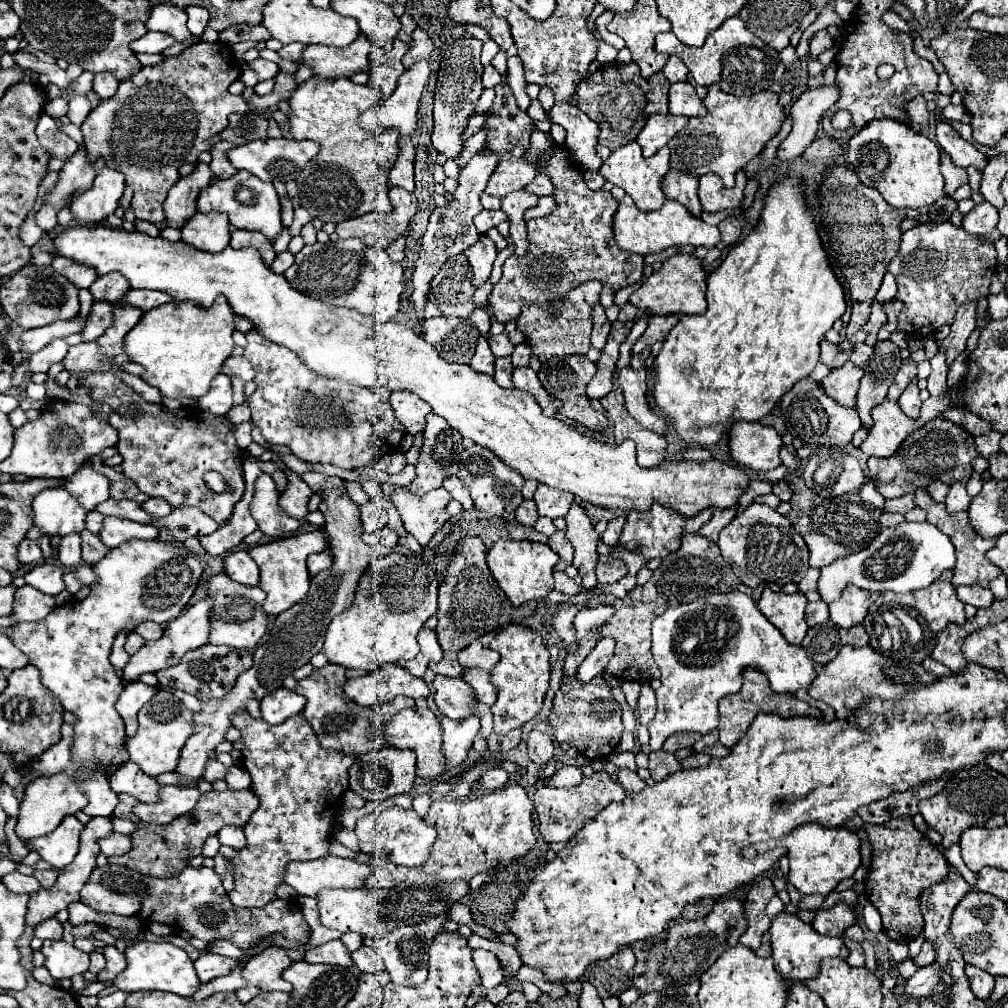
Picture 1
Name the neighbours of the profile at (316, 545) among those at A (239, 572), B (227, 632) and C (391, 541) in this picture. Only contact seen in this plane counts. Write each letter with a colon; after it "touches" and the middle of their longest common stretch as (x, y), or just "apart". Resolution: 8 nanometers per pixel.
A: touches (257, 566)
B: touches (263, 602)
C: apart

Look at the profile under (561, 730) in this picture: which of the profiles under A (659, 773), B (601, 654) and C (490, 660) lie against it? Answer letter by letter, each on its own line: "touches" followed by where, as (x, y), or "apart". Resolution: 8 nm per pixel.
A: apart
B: touches (590, 680)
C: apart

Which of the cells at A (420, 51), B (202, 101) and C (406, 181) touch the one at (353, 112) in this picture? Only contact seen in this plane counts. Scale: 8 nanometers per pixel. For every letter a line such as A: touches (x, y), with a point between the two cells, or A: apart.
A: apart
B: apart
C: touches (394, 162)

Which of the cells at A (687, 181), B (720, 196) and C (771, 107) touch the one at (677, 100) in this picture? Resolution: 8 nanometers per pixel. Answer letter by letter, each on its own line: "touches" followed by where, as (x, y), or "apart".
A: apart
B: apart
C: touches (701, 116)

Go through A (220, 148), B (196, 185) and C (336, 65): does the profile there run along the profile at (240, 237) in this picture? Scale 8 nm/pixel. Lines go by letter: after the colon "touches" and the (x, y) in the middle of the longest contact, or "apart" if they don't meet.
A: apart
B: apart
C: apart

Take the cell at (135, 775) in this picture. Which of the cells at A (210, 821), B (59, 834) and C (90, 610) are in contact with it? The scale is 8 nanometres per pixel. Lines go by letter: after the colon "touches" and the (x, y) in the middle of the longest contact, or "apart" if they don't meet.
A: touches (130, 795)
B: apart
C: touches (111, 787)

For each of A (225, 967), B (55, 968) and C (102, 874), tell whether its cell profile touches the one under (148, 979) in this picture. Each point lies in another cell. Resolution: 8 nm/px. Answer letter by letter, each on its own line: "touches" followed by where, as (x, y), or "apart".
A: touches (196, 973)
B: apart
C: apart

